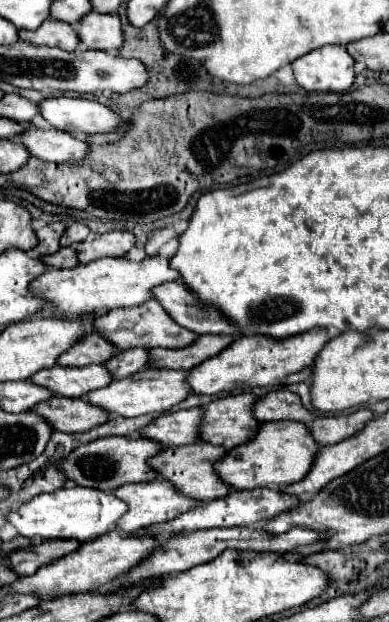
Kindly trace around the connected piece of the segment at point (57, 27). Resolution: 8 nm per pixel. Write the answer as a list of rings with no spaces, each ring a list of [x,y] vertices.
[[[48,18],[38,30],[20,30],[20,40],[36,46],[56,46],[62,50],[76,50],[80,46],[78,34],[66,22]]]

